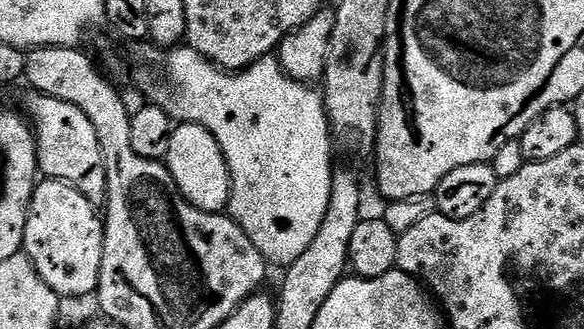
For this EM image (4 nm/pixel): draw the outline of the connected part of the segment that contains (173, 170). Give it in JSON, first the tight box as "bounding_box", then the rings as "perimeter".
{"bounding_box":[165,123,231,213],"perimeter":[[[179,123],[171,133],[165,166],[179,192],[197,209],[216,213],[228,210],[231,201],[229,169],[221,145],[217,145],[209,129],[196,123]]]}

